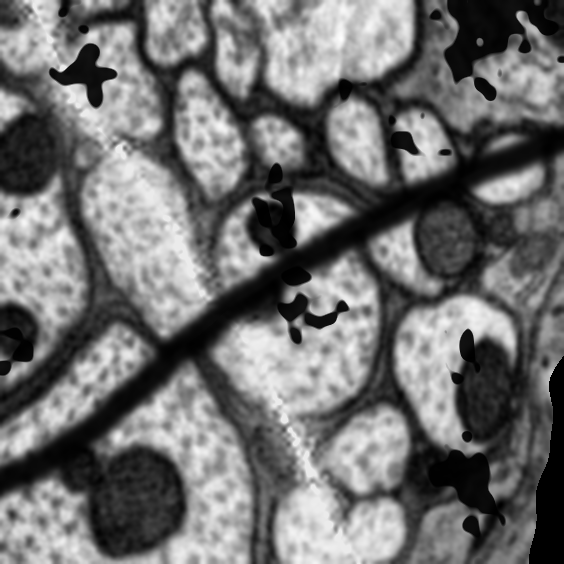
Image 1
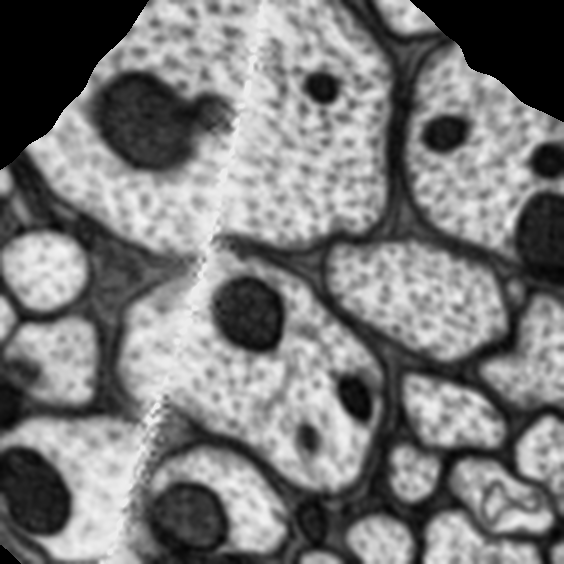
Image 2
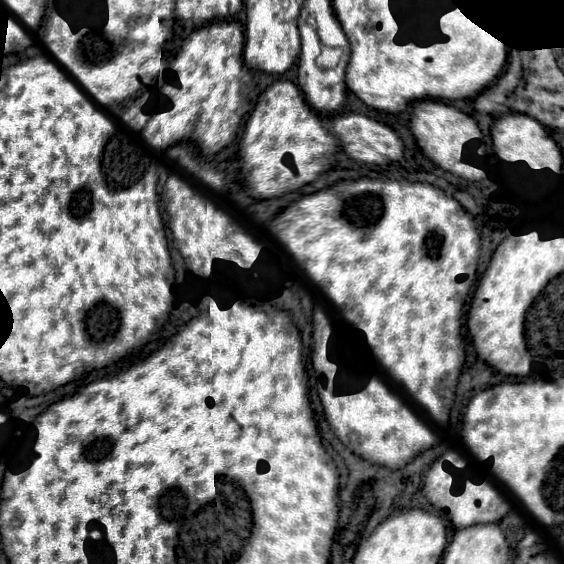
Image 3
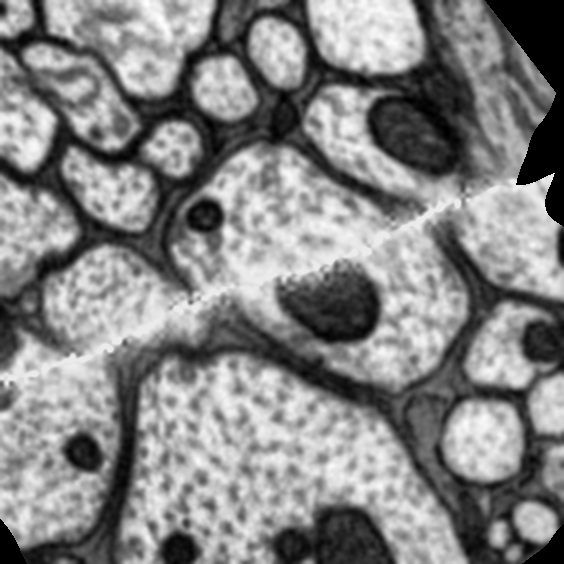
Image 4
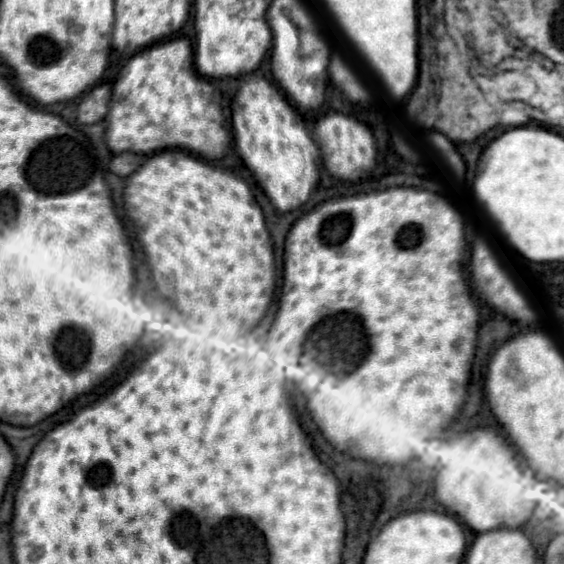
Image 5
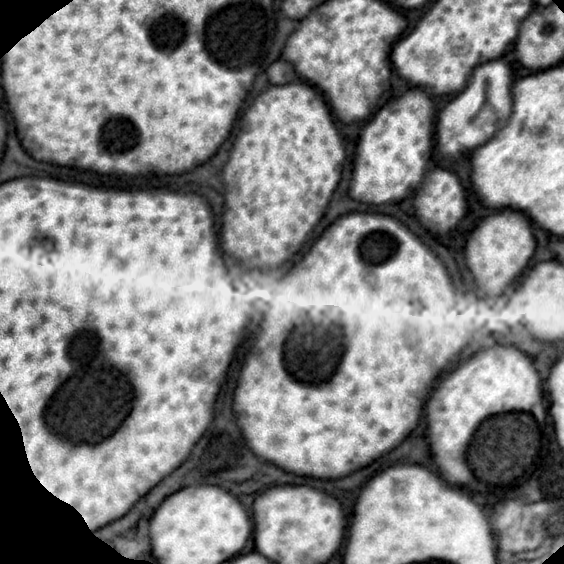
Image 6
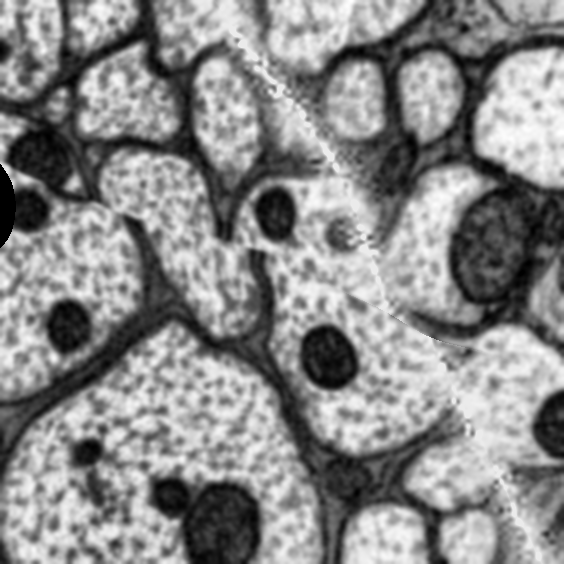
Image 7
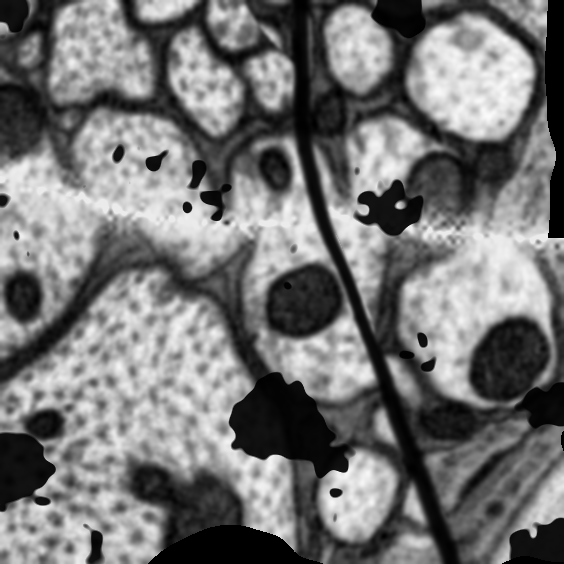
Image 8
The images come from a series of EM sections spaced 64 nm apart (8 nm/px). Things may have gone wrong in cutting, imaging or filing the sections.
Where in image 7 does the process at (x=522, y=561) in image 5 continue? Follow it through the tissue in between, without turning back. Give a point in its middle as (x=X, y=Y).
(x=467, y=539)

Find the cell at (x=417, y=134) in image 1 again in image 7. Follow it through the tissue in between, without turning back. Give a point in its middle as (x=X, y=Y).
(x=430, y=89)

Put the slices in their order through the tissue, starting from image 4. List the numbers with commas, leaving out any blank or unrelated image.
4, 8, 2, 3, 5, 6, 1, 7

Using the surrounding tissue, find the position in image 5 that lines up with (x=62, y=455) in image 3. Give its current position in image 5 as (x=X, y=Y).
(x=68, y=482)

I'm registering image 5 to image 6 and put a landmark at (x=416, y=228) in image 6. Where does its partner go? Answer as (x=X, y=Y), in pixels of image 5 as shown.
(x=350, y=188)

